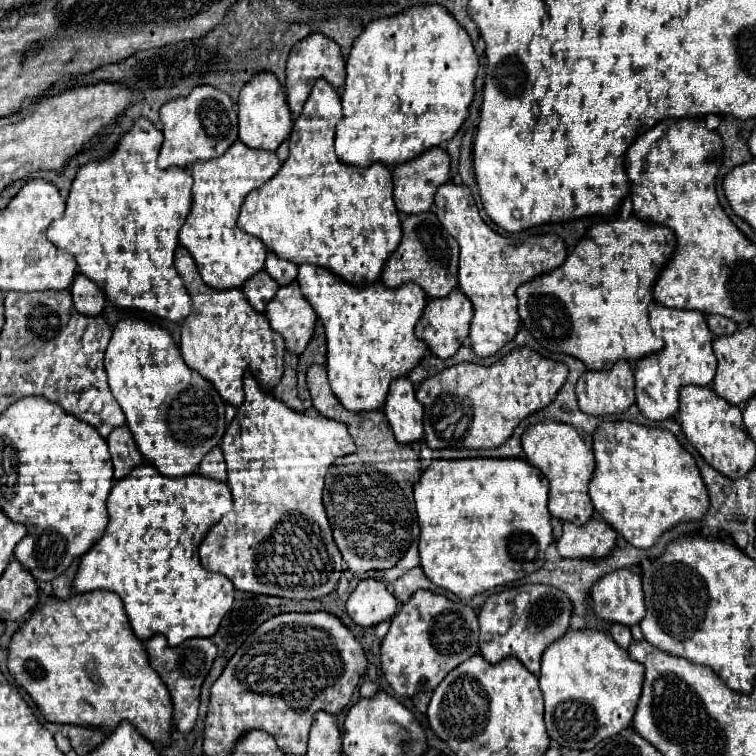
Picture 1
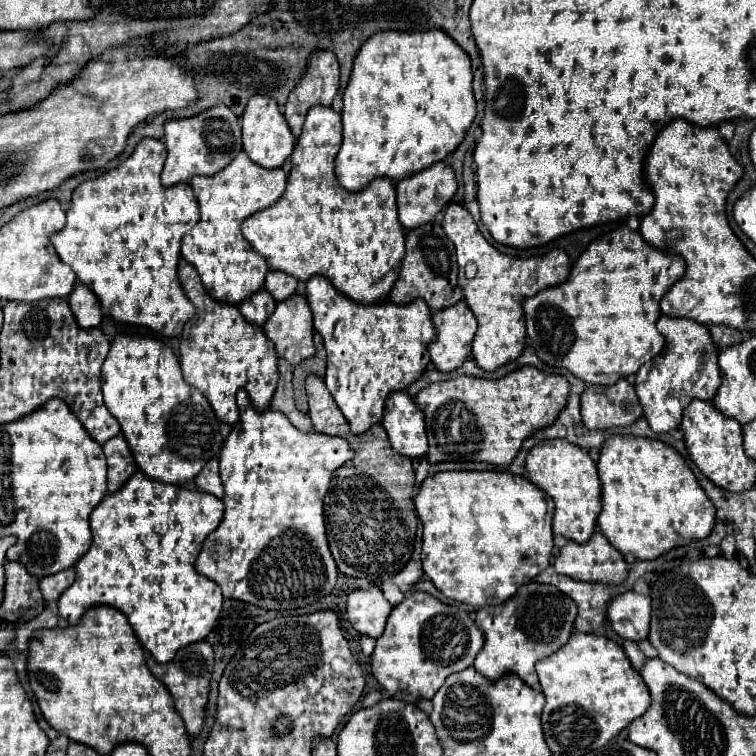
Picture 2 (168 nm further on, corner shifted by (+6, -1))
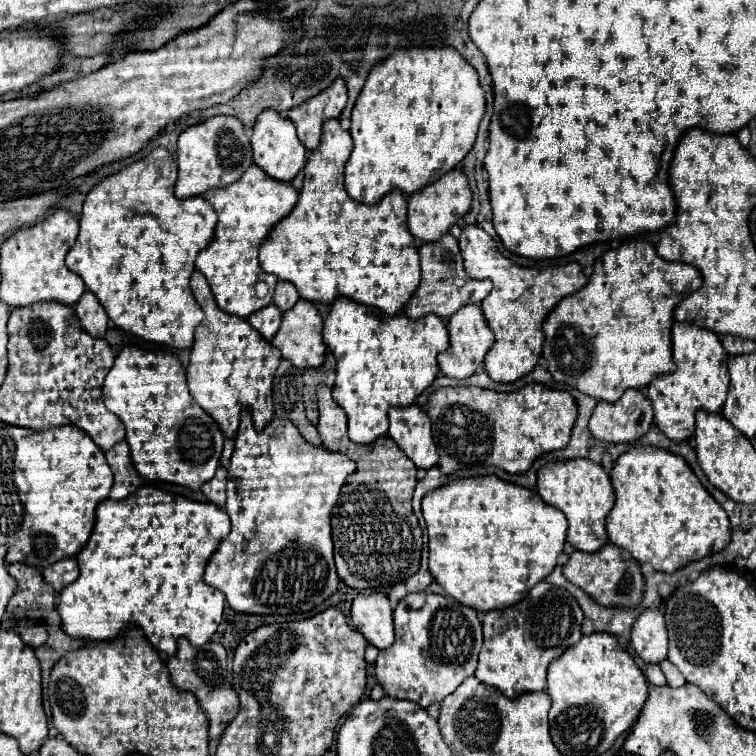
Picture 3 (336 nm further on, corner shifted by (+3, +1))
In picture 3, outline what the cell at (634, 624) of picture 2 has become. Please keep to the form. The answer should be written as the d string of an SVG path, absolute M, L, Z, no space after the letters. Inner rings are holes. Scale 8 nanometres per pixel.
M644 609L632 623L630 641L636 653L650 663L666 659L668 635L664 625L664 615L658 609Z

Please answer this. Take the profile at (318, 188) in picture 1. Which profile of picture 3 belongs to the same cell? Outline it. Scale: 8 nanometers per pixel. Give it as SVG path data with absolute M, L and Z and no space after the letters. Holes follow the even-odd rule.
M324 121L320 145L310 151L304 165L304 187L298 195L298 203L290 215L272 227L270 235L260 245L260 265L266 273L274 273L278 279L294 283L302 299L332 303L332 299L344 295L356 299L356 303L378 307L386 315L396 315L408 301L408 295L416 291L416 283L420 283L418 245L406 227L406 197L402 191L394 189L374 205L354 201L344 187L344 163L350 151L352 139L340 121Z

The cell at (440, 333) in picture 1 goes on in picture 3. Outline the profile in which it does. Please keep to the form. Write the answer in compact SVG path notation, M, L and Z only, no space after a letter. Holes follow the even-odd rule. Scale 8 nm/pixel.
M468 305L468 307L462 307L460 311L456 311L448 319L448 335L450 335L450 347L446 351L438 353L440 371L446 377L454 377L454 379L466 379L472 373L480 371L484 355L494 343L494 333L490 331L480 307L478 305Z

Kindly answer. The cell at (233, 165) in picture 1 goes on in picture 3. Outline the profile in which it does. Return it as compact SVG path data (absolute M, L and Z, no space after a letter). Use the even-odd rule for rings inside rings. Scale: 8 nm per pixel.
M252 163L238 181L228 187L208 189L202 197L216 209L218 223L212 241L196 257L196 269L202 271L208 279L214 299L222 311L248 317L273 299L274 288L271 288L272 284L268 279L276 281L277 278L265 273L260 267L258 247L270 233L270 227L274 227L280 217L296 205L298 191L292 183L272 179L258 165Z

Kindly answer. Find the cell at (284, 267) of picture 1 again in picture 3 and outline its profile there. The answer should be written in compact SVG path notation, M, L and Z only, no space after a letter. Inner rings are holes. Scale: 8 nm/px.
M278 281L276 283L276 291L274 291L274 303L280 307L280 311L288 311L288 307L294 307L294 303L300 299L296 287L292 287L292 283L286 281Z

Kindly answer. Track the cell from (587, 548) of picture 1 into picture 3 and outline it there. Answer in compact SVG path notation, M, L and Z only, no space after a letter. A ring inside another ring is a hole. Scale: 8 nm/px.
M606 543L602 549L598 549L594 553L574 551L570 555L568 563L564 565L562 573L570 583L588 591L592 595L592 599L596 599L596 603L634 607L640 603L642 593L644 593L644 577L642 577L638 561L634 561L634 557L628 551L624 551L612 543Z

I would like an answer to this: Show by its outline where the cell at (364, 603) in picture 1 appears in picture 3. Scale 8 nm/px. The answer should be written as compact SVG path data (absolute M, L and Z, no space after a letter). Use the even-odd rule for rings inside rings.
M358 593L352 601L350 619L374 647L384 649L394 643L392 607L384 593Z

